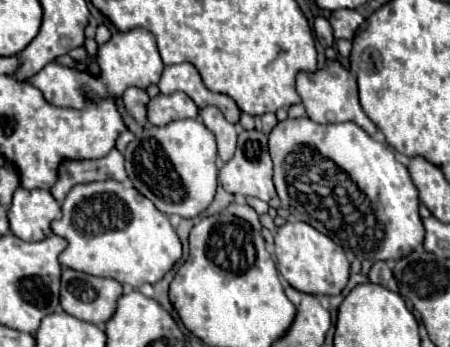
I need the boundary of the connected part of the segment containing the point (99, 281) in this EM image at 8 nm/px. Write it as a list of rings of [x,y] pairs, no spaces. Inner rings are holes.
[[[62,268],[60,306],[74,318],[104,324],[116,310],[122,284],[112,278],[90,276],[72,268]]]

